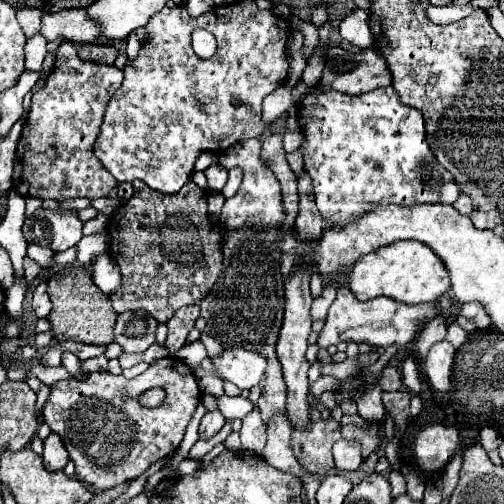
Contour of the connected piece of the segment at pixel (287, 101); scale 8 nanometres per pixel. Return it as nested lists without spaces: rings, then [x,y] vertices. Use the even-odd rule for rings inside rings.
[[[280,86],[278,90],[274,90],[270,96],[264,98],[264,110],[262,110],[262,120],[264,122],[272,122],[276,120],[280,114],[290,110],[292,102],[292,88],[290,86]]]

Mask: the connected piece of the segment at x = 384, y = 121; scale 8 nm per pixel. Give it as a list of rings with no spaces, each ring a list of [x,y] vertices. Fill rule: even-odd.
[[[312,86],[298,104],[298,118],[304,134],[298,150],[304,158],[304,170],[312,178],[316,206],[330,226],[346,226],[348,222],[354,222],[370,212],[374,204],[454,204],[460,196],[460,188],[456,186],[452,174],[436,162],[436,156],[428,148],[420,110],[402,104],[392,86],[376,88],[360,96],[348,96],[336,90]]]

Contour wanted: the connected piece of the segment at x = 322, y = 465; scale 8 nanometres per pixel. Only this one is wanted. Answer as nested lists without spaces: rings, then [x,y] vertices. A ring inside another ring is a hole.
[[[334,418],[312,422],[306,430],[294,428],[290,434],[296,460],[312,474],[324,474],[334,468],[332,444],[340,440],[340,424]]]

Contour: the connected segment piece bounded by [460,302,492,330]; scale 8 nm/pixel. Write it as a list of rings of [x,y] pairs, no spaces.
[[[468,302],[468,304],[464,304],[464,306],[460,306],[462,308],[462,314],[466,316],[466,318],[472,318],[474,322],[476,322],[476,326],[478,326],[478,330],[486,330],[486,328],[490,328],[490,318],[488,318],[488,312],[484,310],[484,306],[480,306],[480,302]]]

